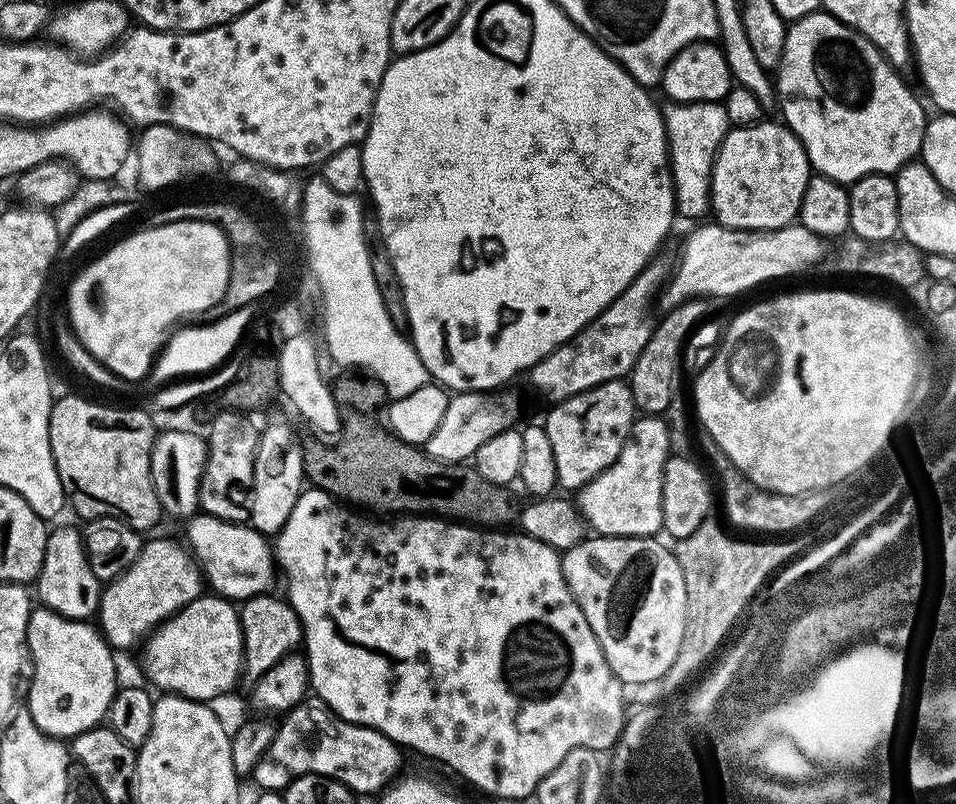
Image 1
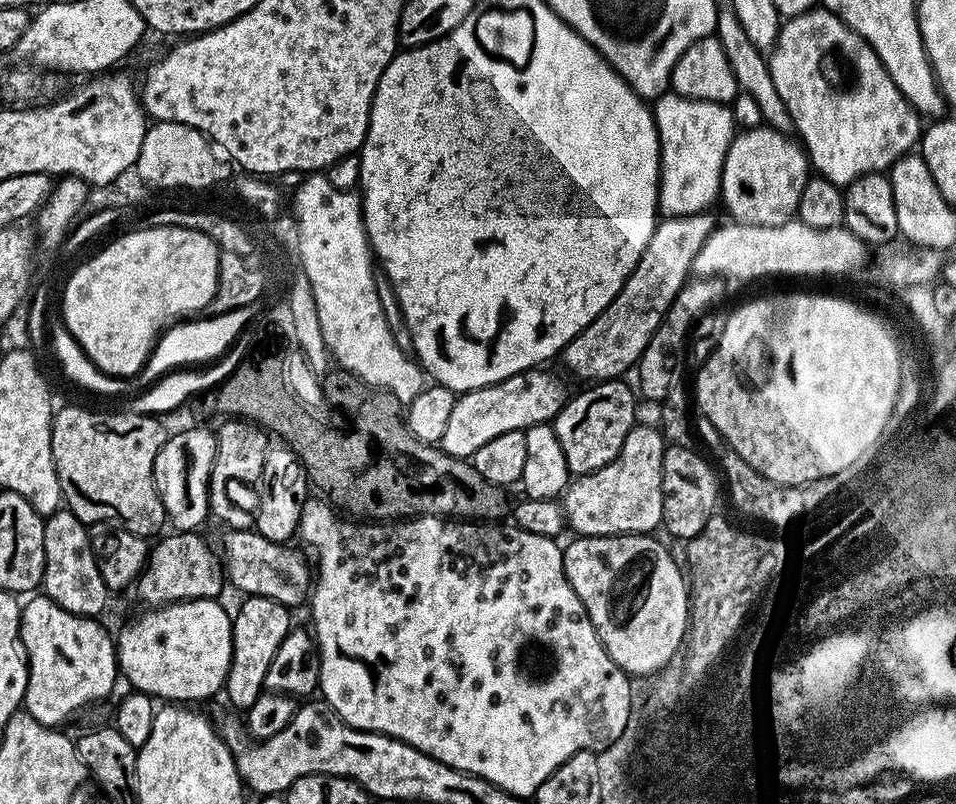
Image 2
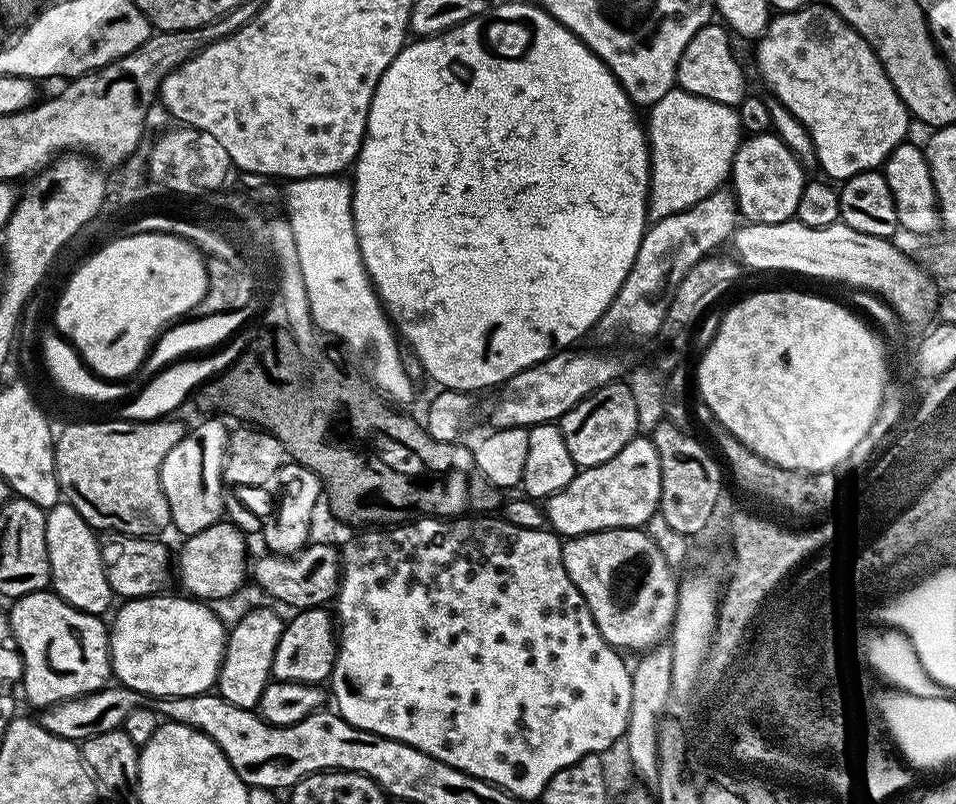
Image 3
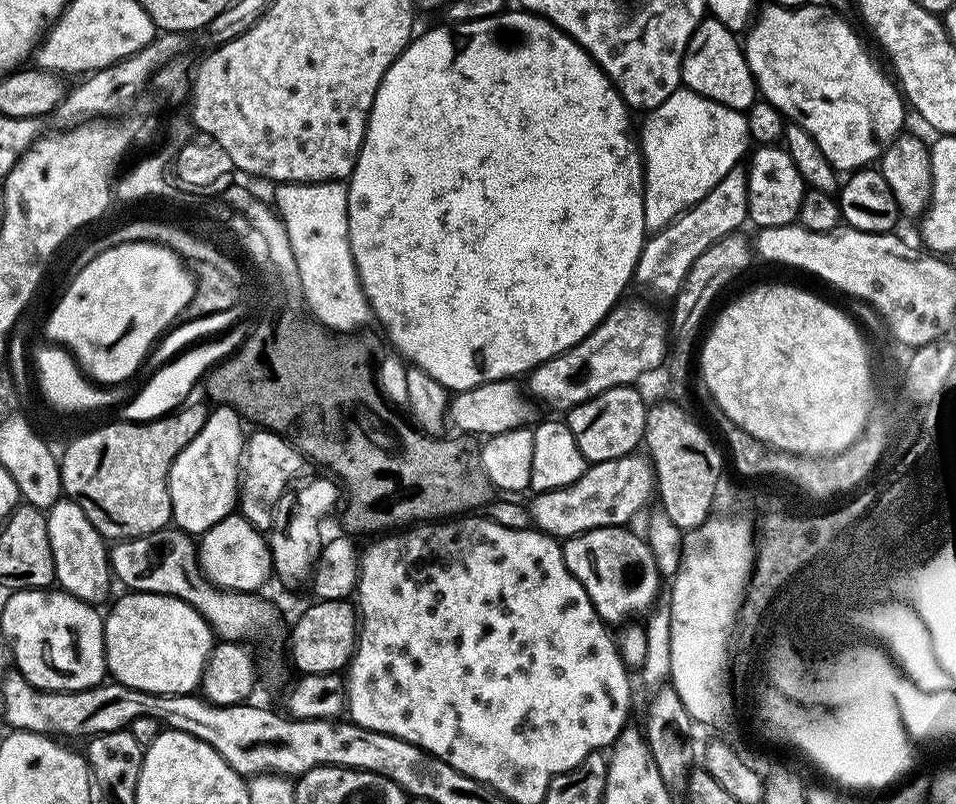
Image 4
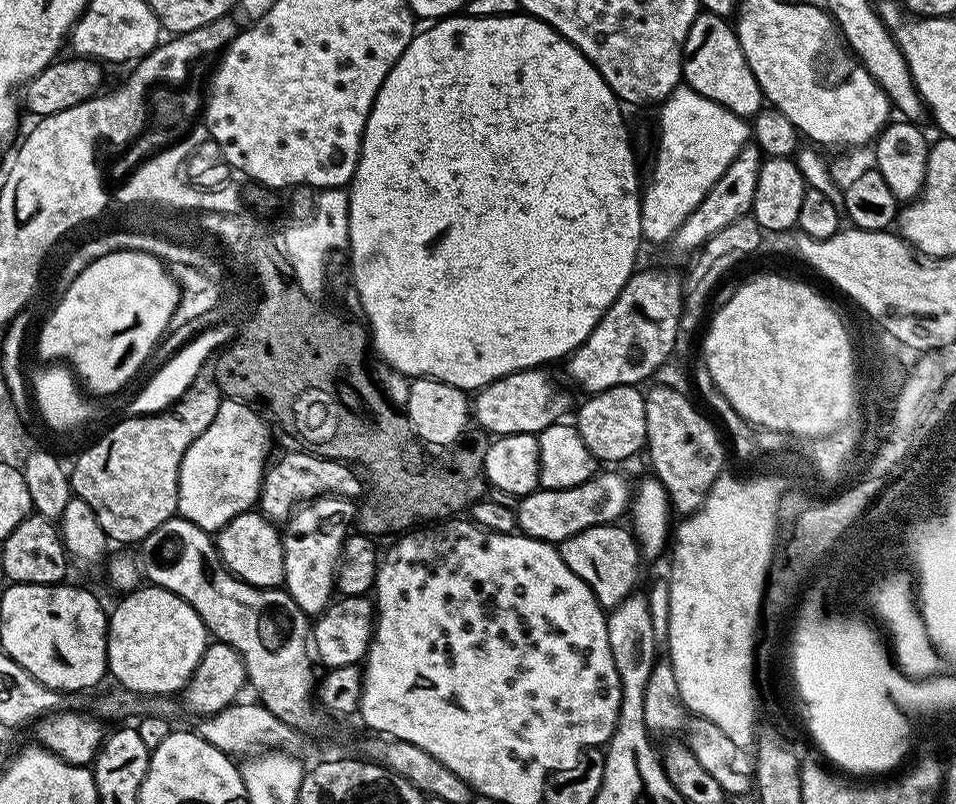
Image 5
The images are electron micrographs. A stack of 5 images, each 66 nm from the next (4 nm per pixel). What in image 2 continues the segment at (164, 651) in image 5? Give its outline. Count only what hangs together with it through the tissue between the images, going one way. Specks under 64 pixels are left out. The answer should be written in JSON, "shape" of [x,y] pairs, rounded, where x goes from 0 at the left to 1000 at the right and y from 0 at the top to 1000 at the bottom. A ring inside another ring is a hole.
{"shape":[[[229,745],[224,746],[185,746],[183,749],[177,749],[168,751],[166,754],[156,755],[155,761],[147,764],[143,771],[138,771],[130,782],[127,784],[126,791],[120,792],[119,800],[121,802],[121,818],[123,822],[124,835],[132,845],[138,850],[137,854],[143,861],[154,861],[156,866],[160,868],[166,868],[168,866],[172,873],[205,873],[201,871],[213,871],[217,866],[222,866],[227,859],[228,862],[233,857],[236,843],[238,842],[238,835],[241,833],[241,823],[243,822],[243,766],[241,761],[230,752]]]}

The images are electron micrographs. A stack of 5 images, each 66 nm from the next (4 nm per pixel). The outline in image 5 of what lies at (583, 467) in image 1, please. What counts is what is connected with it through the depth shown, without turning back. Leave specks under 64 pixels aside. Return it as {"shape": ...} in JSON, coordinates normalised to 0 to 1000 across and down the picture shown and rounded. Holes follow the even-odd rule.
{"shape":[[[660,478],[642,480],[633,488],[616,491],[611,504],[600,512],[603,539],[613,550],[613,560],[621,565],[624,575],[637,572],[637,578],[644,580],[647,572],[657,572],[665,561],[673,558],[678,551],[676,540],[676,500],[675,489]]]}

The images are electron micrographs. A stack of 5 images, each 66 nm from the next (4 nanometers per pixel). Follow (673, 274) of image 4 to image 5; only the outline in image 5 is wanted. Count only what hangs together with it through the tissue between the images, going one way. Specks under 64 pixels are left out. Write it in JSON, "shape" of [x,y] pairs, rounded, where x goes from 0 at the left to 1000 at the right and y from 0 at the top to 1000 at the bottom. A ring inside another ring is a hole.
{"shape":[[[791,178],[779,179],[772,197],[764,201],[764,211],[759,211],[759,216],[755,216],[755,221],[747,226],[743,241],[738,241],[738,246],[730,251],[729,259],[713,276],[712,284],[703,294],[701,308],[705,317],[723,320],[725,315],[736,307],[743,294],[751,291],[751,286],[756,286],[758,281],[764,281],[764,276],[786,265],[789,236],[793,236],[793,216],[799,201],[800,195]]]}

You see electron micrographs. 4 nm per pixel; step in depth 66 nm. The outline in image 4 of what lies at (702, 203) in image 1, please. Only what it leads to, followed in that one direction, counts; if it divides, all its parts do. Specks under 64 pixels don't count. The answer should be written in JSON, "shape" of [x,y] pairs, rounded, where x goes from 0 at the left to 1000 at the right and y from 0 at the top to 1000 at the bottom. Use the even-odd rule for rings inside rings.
{"shape":[[[714,107],[707,109],[692,132],[681,136],[675,144],[678,146],[674,155],[667,159],[667,178],[674,195],[673,276],[675,287],[681,291],[702,279],[718,260],[734,251],[734,246],[738,246],[738,241],[743,241],[743,236],[747,236],[747,231],[751,231],[751,226],[755,226],[755,221],[759,221],[759,216],[783,193],[785,170],[779,141],[755,132],[755,127],[747,127]]]}

